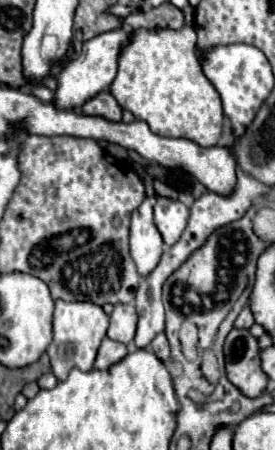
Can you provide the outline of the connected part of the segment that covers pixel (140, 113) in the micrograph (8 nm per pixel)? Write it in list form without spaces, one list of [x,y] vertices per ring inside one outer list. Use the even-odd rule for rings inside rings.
[[[184,26],[182,30],[134,30],[130,34],[130,42],[118,56],[118,74],[110,84],[110,94],[116,98],[122,110],[132,112],[136,120],[146,122],[154,134],[190,138],[200,146],[214,146],[222,134],[222,102],[214,86],[206,82],[194,48],[196,32],[192,26]]]

